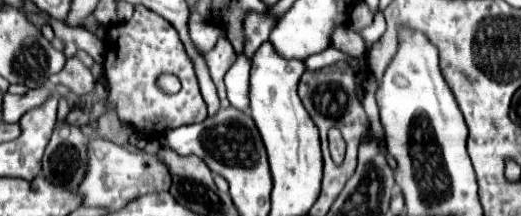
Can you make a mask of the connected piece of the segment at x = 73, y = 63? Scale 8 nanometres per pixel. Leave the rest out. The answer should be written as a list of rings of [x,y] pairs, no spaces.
[[[67,59],[65,67],[51,77],[51,83],[69,87],[75,95],[87,95],[95,89],[95,79],[91,71],[79,59]]]

